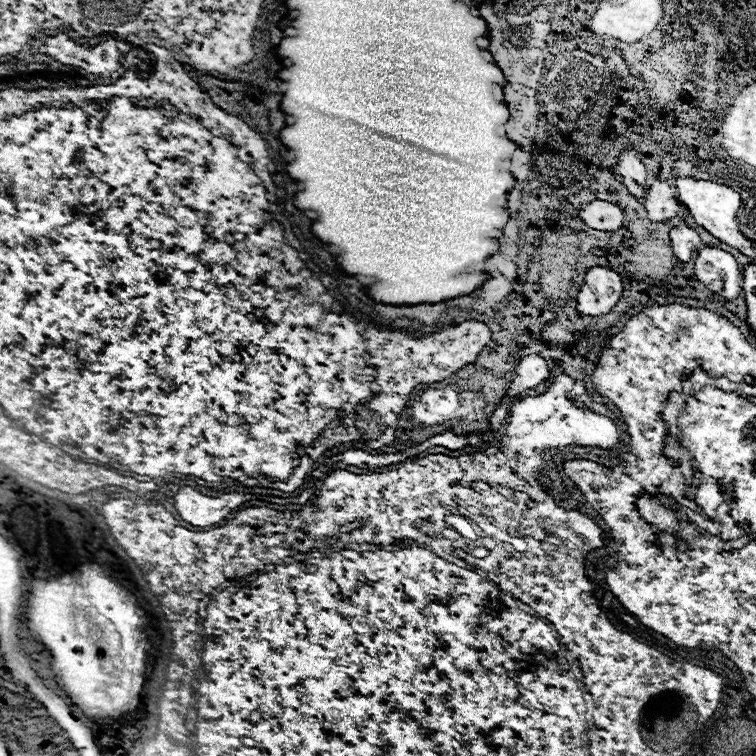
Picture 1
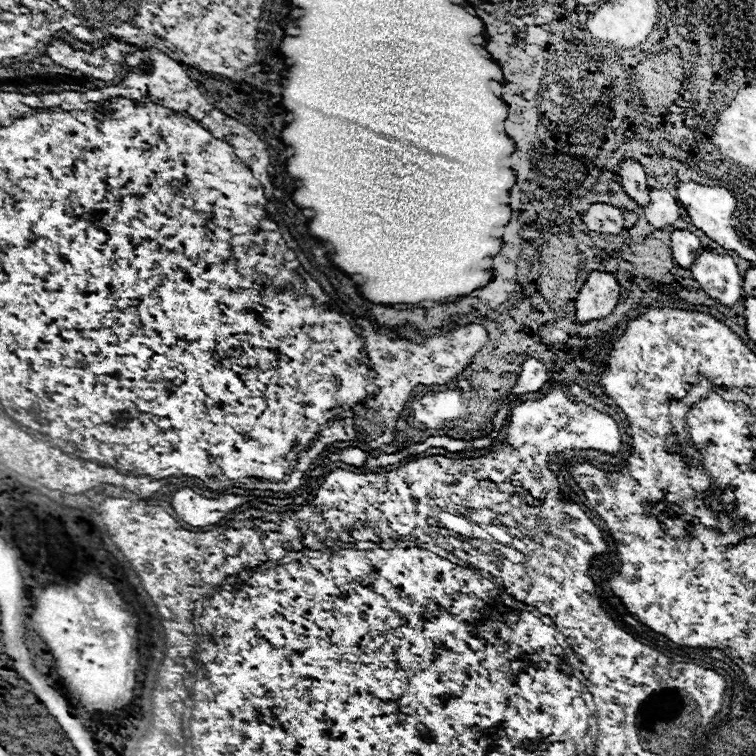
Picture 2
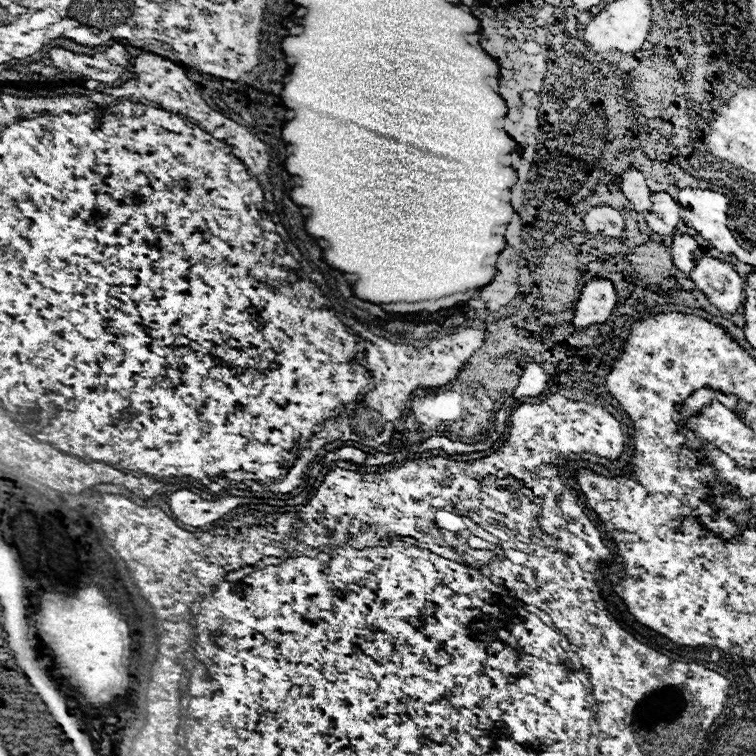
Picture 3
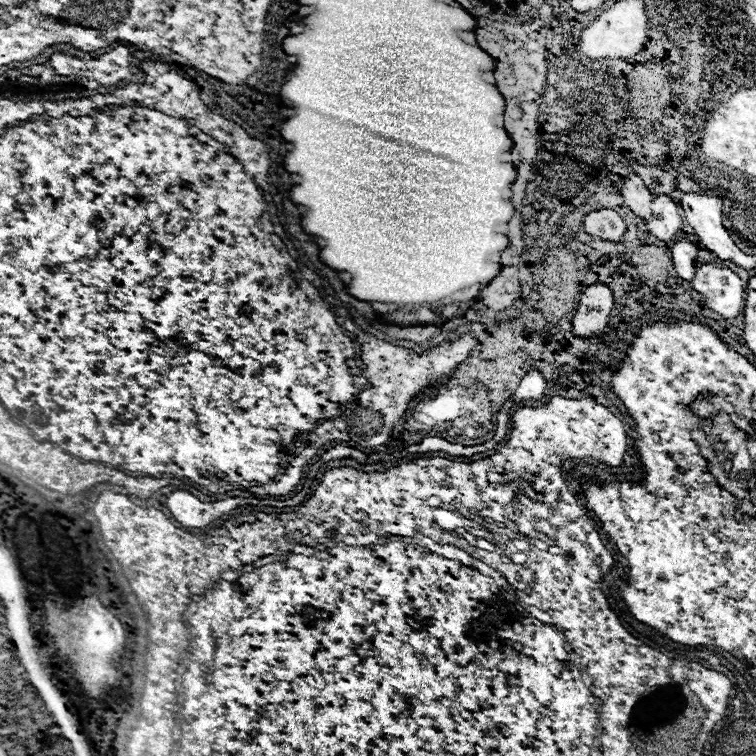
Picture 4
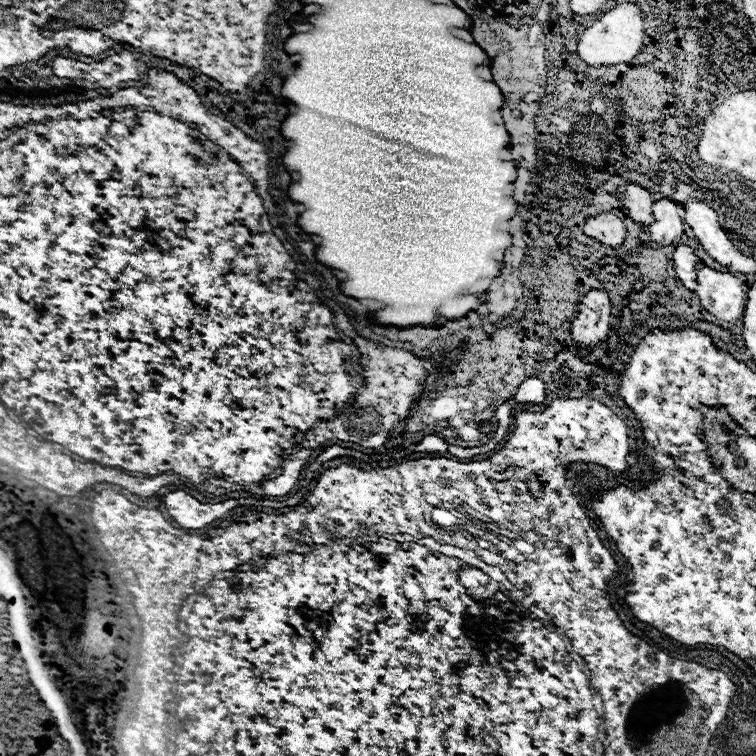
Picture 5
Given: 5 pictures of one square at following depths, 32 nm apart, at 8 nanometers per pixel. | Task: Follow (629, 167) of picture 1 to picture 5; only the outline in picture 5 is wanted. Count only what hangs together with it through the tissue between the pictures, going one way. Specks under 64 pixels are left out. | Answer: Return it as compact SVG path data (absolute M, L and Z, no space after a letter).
M638 182L626 184L626 190L624 190L624 206L626 206L628 214L636 222L642 222L644 226L648 226L652 222L652 196Z

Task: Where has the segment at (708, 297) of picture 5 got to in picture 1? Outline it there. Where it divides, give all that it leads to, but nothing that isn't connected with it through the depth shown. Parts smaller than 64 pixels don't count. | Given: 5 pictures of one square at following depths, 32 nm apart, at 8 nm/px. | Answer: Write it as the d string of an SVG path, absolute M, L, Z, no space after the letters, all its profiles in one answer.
M702 246L694 258L694 272L712 292L718 292L724 300L732 300L742 290L742 272L736 258L718 248Z

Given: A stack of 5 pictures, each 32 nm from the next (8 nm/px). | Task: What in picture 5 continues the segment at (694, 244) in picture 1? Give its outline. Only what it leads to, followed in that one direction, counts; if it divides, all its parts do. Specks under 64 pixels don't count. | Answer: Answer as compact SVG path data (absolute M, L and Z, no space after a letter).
M678 244L674 248L674 270L676 270L676 276L682 280L682 284L688 290L694 290L694 286L696 286L698 268L700 268L700 264L694 254L694 248L690 248L686 244Z

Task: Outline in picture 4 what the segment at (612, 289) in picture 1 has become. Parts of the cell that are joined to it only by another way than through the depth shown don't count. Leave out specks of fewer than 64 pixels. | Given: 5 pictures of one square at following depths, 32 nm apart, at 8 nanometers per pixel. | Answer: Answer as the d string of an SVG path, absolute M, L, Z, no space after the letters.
M590 284L580 298L574 320L572 320L574 334L588 336L596 332L596 336L600 336L604 326L608 324L612 308L614 308L614 296L610 286Z

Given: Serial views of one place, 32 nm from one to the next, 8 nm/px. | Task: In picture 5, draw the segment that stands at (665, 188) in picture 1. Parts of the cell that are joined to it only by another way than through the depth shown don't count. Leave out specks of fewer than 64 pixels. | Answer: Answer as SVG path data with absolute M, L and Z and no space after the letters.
M660 198L652 204L652 210L654 210L654 222L648 226L652 240L662 246L676 244L684 234L680 206L668 198Z

